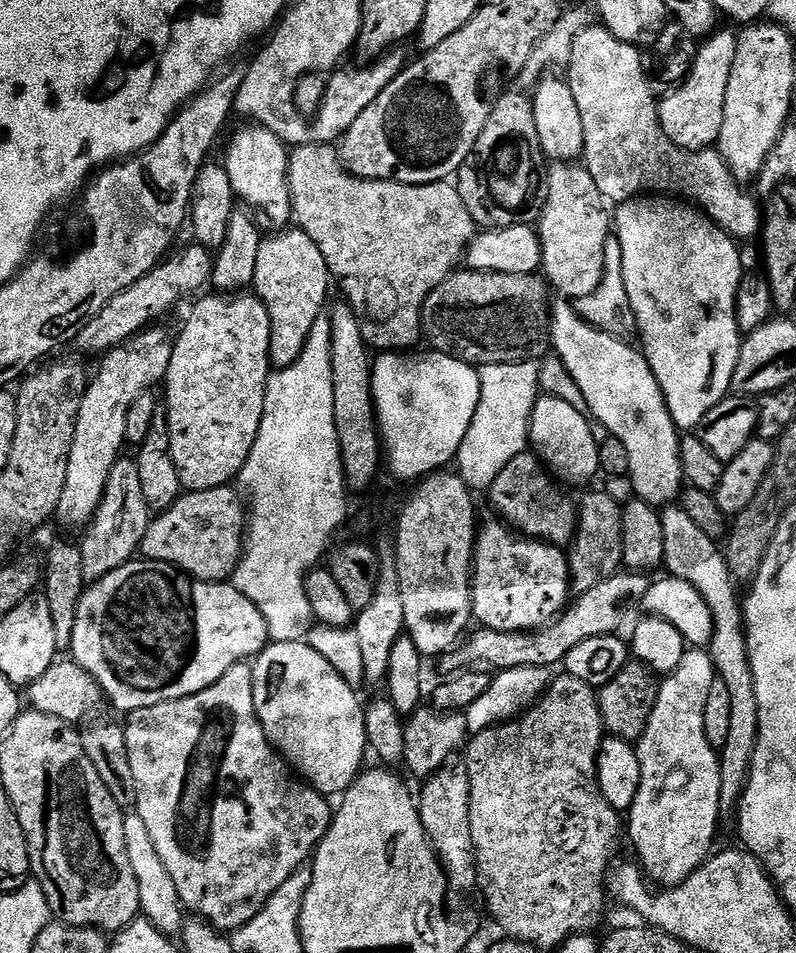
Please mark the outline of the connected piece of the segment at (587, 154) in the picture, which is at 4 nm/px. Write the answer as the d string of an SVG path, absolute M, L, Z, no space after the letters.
M585 26L581 32L576 35L572 43L572 52L566 61L566 79L570 90L574 90L574 102L578 102L578 114L582 114L582 130L584 131L584 155L582 157L583 167L587 168L590 178L594 178L594 186L598 186L598 190L603 194L605 201L608 202L623 202L630 200L634 196L641 194L671 194L676 198L683 198L688 202L695 202L700 211L705 216L710 217L714 223L720 228L723 228L729 236L735 238L737 241L743 242L748 240L751 236L755 237L762 227L762 208L758 203L757 197L750 194L747 196L743 192L741 181L735 180L732 172L726 166L726 162L719 154L715 147L705 148L703 152L691 152L685 148L679 148L674 142L670 142L670 138L666 138L666 134L660 125L660 113L658 111L657 97L652 97L648 93L648 80L644 77L644 64L640 61L641 49L635 44L627 44L619 40L609 28L603 26Z

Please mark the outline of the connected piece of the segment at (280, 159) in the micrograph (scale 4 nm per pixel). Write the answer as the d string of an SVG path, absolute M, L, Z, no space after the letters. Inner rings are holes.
M244 126L240 133L228 144L228 157L222 160L224 169L228 172L230 186L234 190L237 201L247 211L251 212L254 222L259 226L261 233L275 234L283 232L293 223L292 219L292 191L288 185L288 157L289 149L284 149L285 141L268 128L259 126Z

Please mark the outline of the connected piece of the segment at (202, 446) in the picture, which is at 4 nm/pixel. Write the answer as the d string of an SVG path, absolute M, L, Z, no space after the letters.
M211 294L205 300L200 300L192 308L192 313L188 316L188 321L184 324L184 329L180 332L180 337L175 337L172 353L170 354L170 366L166 370L164 379L162 381L162 389L164 388L164 400L162 396L162 404L166 409L166 415L168 417L168 433L170 434L170 454L174 458L174 470L178 470L178 478L180 479L181 489L188 492L201 492L202 490L214 490L215 488L223 488L231 485L233 481L237 479L242 470L242 466L246 466L246 458L250 458L250 450L254 450L254 442L258 438L258 430L262 426L262 414L264 413L264 407L266 406L266 390L268 389L268 378L270 375L270 361L268 358L268 350L270 344L270 334L272 333L272 323L270 322L269 315L266 314L266 308L264 304L254 294Z

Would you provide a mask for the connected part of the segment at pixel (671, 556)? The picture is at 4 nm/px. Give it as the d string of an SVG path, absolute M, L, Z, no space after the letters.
M683 506L665 507L660 512L660 521L664 543L663 567L668 568L667 575L690 582L712 611L712 665L716 668L717 677L726 682L726 690L730 690L730 734L726 734L724 747L718 752L722 774L720 806L724 810L735 809L748 785L748 771L758 742L758 698L754 698L754 674L750 670L748 637L744 635L742 596L736 593L738 584L732 579L721 545L711 540L692 521Z

